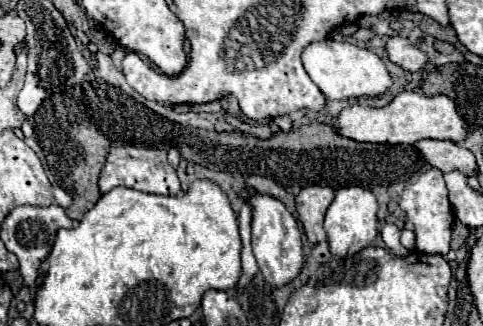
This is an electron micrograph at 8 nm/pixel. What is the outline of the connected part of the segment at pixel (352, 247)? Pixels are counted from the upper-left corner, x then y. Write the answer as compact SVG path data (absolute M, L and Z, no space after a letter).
M350 186L350 188L340 188L336 192L334 202L330 204L326 218L324 218L324 230L328 234L328 244L330 252L338 258L352 256L360 252L362 248L370 246L378 234L378 204L376 198L370 190L364 190L360 186Z

